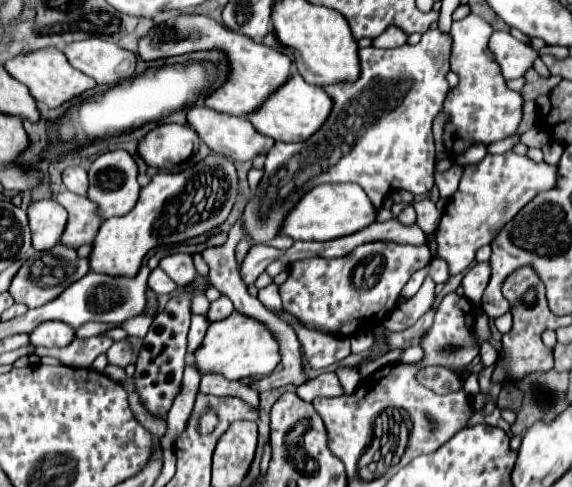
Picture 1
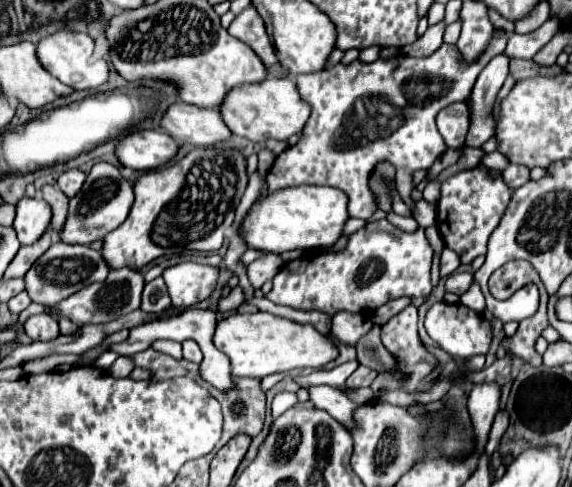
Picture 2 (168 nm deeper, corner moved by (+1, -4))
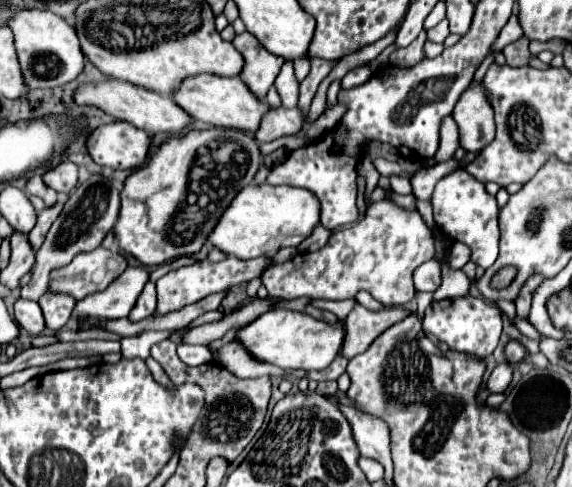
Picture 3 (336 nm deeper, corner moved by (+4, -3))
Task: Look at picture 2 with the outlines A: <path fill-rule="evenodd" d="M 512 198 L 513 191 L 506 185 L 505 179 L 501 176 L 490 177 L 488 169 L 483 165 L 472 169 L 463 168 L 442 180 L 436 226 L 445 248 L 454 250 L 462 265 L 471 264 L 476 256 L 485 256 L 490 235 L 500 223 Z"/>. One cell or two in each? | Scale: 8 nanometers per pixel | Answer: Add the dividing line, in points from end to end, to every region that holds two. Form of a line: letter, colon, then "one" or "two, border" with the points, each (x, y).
A: one

